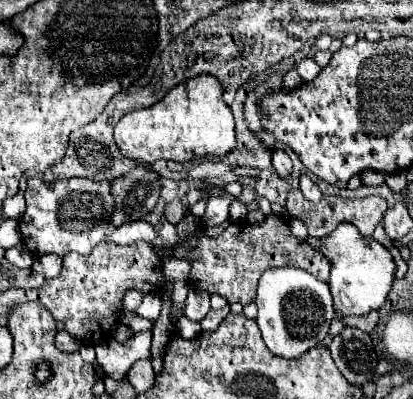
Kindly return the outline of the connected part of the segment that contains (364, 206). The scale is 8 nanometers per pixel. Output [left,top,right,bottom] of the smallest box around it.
[288,189,388,237]

